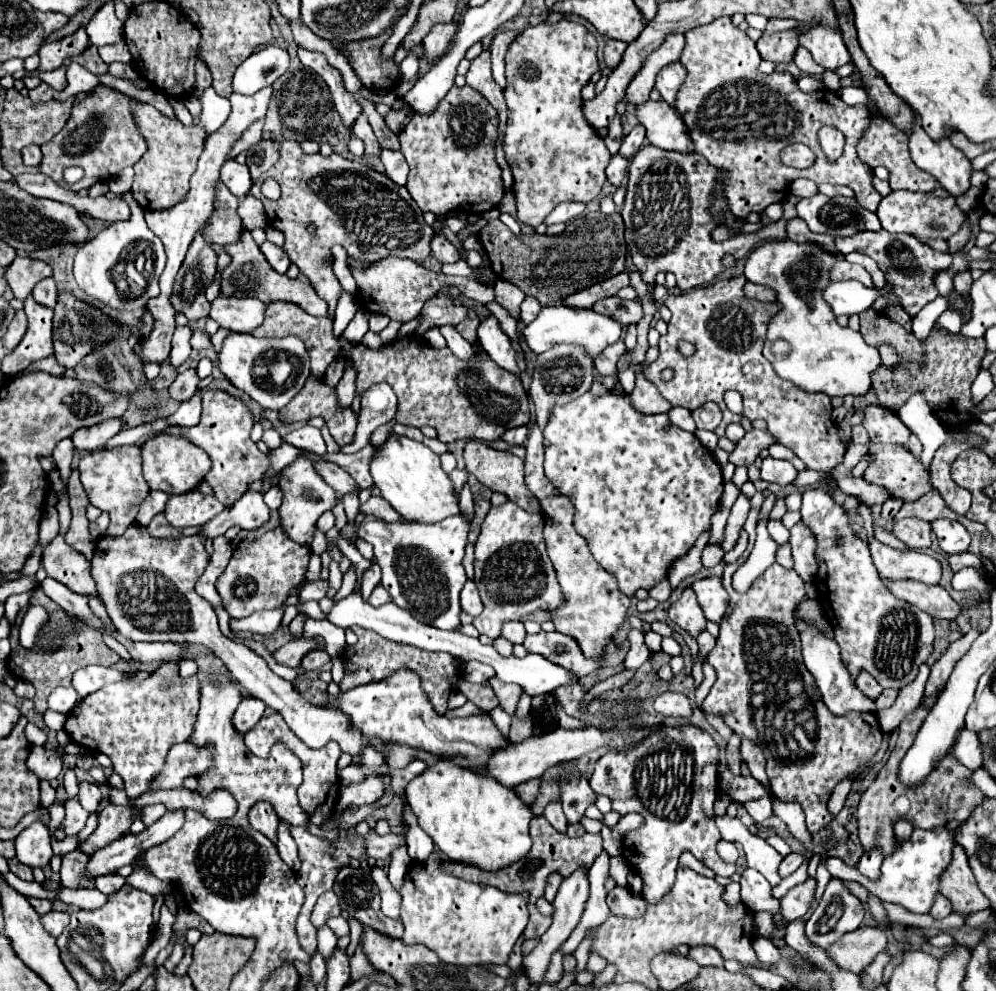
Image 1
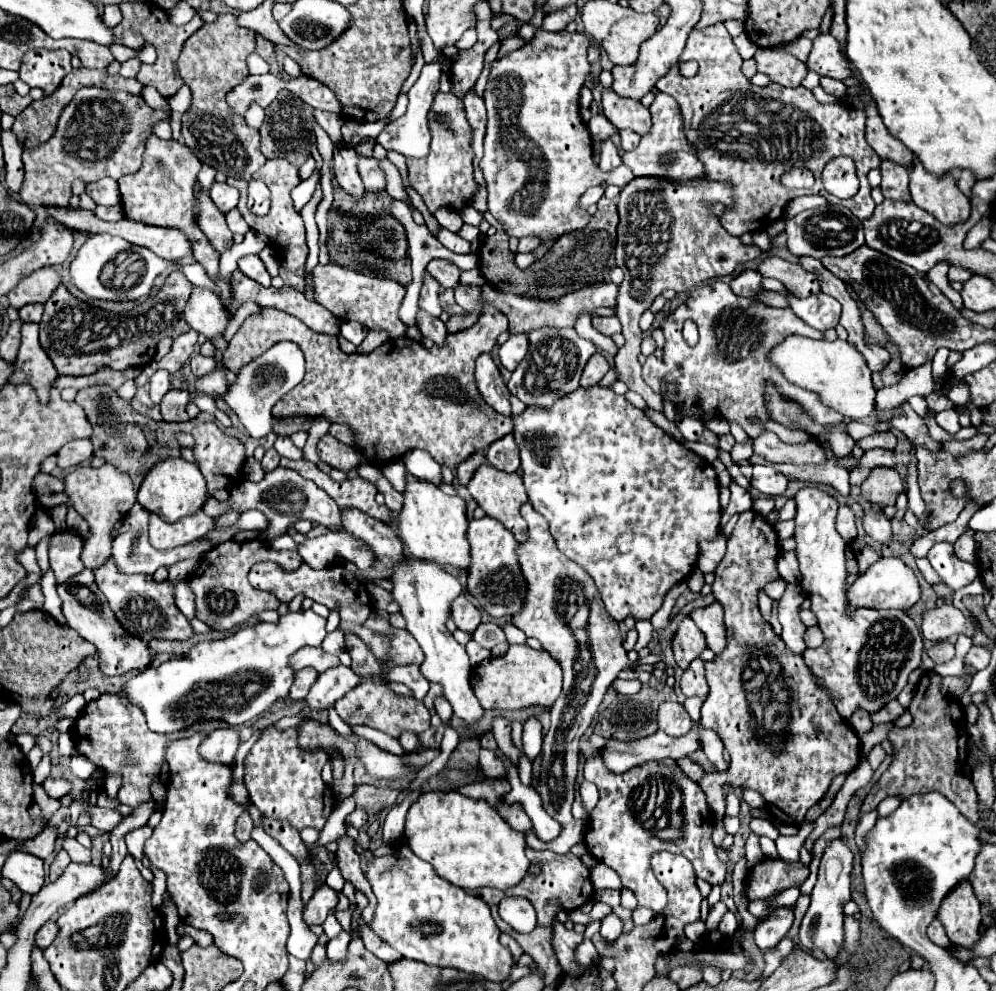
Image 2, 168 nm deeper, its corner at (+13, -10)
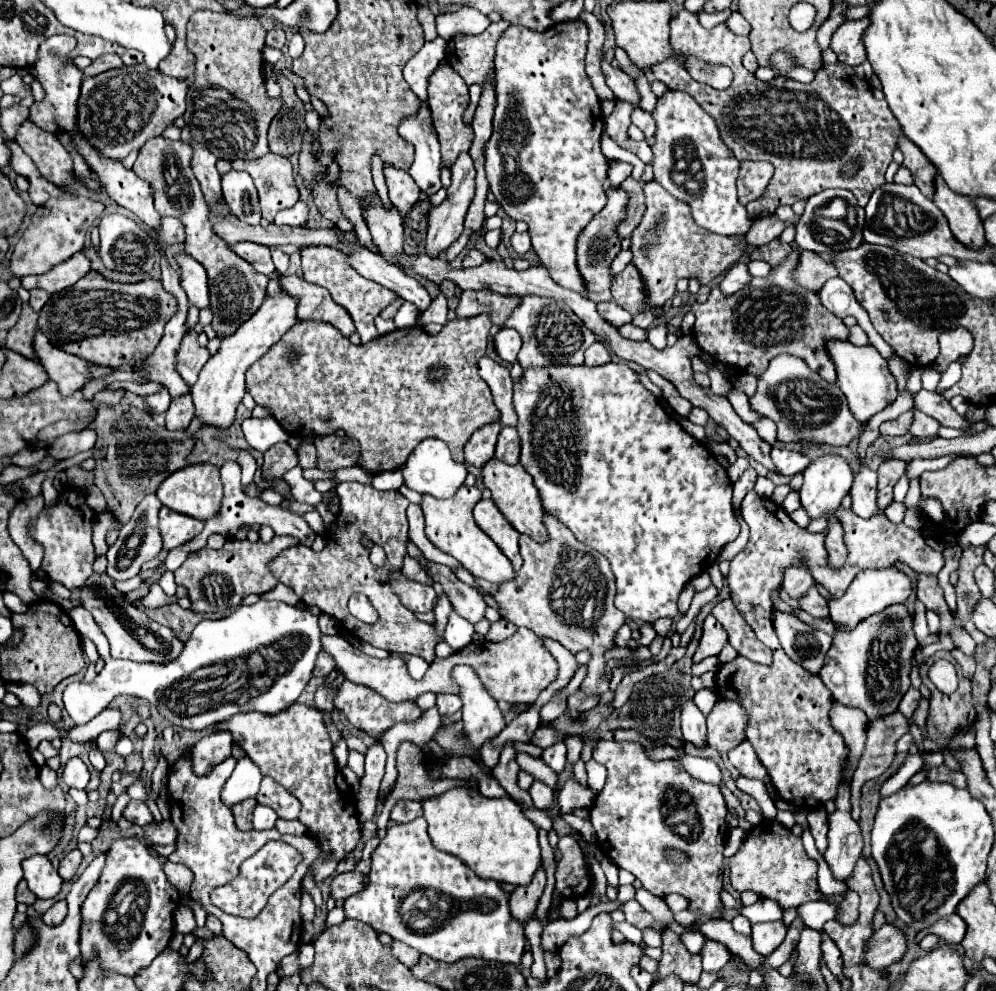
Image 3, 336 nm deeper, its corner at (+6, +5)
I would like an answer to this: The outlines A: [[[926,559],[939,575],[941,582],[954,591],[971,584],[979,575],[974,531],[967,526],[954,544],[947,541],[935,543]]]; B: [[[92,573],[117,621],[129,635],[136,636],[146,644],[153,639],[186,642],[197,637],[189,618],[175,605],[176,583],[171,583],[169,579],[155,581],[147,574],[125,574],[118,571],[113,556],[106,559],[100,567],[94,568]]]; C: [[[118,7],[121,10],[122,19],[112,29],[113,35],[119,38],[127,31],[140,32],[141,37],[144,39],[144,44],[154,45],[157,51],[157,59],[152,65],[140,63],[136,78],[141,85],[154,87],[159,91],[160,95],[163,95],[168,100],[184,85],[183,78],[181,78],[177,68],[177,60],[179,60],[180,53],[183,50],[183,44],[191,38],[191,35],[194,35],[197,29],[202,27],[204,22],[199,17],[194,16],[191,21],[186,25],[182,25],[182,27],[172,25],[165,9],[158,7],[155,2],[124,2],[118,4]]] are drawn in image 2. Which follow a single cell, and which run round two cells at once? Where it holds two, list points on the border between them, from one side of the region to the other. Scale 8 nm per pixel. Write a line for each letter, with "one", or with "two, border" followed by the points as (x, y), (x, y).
A: two, border (954, 544), (954, 553), (959, 558), (975, 564)
B: one
C: one

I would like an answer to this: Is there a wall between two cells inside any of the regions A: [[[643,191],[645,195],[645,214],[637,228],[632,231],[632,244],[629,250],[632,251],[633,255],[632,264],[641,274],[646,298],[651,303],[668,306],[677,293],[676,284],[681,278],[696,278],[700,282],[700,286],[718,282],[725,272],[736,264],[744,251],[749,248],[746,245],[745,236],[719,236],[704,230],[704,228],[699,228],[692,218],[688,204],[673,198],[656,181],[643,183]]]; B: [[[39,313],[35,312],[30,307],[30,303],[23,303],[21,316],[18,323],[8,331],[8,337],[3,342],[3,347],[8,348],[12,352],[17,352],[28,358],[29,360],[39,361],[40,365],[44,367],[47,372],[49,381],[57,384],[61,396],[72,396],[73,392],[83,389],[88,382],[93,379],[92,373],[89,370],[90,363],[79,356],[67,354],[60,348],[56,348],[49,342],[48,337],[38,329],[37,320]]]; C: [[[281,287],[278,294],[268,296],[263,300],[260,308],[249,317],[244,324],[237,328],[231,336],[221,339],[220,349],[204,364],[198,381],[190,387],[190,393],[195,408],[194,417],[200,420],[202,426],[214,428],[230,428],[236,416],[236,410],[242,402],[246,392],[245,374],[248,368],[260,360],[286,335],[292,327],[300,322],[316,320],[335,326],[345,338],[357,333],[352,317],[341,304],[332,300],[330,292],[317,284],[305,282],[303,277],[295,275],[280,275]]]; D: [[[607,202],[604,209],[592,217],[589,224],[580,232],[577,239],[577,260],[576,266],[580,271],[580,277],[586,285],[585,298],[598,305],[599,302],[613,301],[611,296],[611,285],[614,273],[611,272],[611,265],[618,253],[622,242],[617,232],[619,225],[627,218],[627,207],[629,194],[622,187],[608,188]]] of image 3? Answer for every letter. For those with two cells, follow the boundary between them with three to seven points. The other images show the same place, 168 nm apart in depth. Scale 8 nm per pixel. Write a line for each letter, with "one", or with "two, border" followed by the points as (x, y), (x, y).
A: one
B: two, border (38, 330), (33, 339), (33, 347), (39, 360)
C: two, border (281, 289), (286, 290), (297, 300), (296, 314), (300, 321)
D: one

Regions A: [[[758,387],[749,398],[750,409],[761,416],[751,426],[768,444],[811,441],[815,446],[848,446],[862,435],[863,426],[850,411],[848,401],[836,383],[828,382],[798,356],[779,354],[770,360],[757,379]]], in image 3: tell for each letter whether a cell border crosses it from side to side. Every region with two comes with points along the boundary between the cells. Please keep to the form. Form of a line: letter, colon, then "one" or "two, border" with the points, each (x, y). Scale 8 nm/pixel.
A: two, border (761, 418), (767, 417), (775, 424), (775, 437), (777, 440)

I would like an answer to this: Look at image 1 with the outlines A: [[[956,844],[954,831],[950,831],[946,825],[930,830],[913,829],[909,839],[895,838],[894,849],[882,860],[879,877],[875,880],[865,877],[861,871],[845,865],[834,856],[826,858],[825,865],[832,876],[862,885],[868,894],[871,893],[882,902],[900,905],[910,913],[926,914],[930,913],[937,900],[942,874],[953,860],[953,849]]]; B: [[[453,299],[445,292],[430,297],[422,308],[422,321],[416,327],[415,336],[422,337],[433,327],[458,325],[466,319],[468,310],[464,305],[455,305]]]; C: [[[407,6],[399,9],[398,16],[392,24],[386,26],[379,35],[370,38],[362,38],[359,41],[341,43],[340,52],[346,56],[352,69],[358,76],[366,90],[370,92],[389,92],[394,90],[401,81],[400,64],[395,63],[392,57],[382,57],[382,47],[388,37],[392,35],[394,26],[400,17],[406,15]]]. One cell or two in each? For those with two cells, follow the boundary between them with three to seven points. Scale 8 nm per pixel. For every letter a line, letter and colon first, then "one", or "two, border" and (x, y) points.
A: one
B: one
C: one

